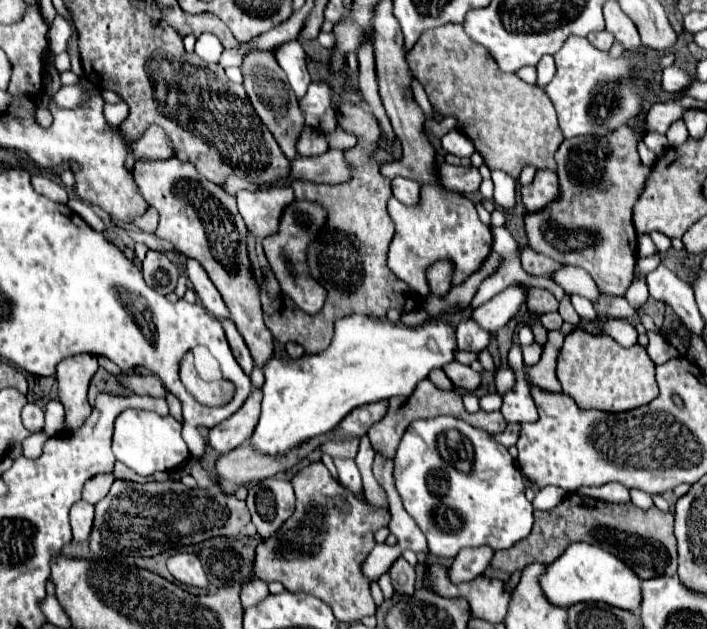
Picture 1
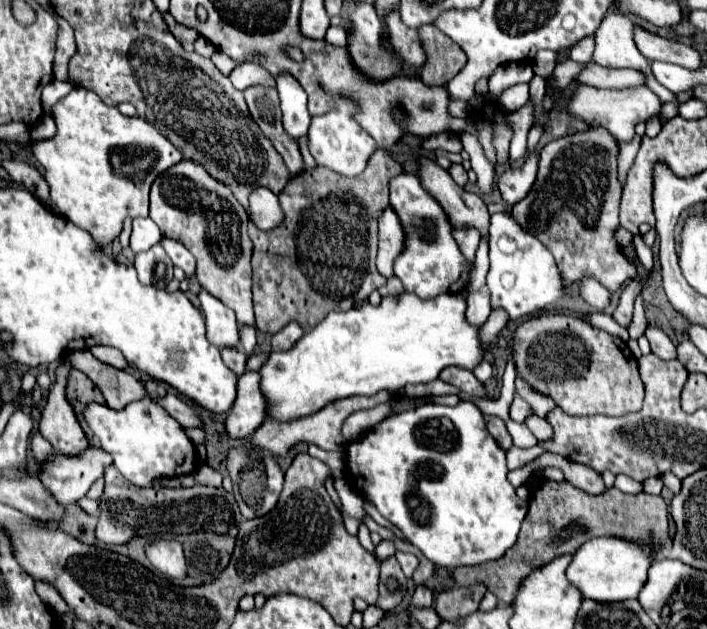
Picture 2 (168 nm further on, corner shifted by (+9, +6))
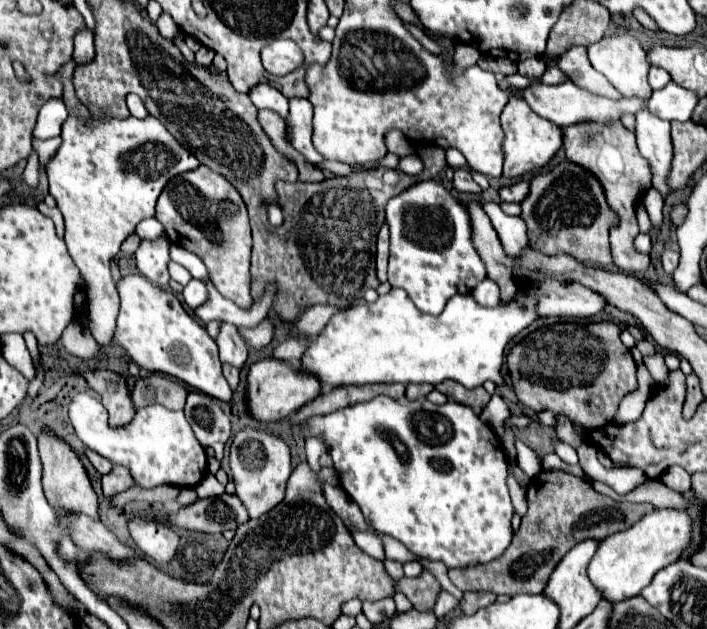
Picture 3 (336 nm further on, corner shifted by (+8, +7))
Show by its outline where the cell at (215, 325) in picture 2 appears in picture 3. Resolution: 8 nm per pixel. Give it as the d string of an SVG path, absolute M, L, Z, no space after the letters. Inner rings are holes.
M228 322L222 324L216 344L220 348L220 360L242 370L242 366L248 358L248 348L246 348L246 344L234 324L228 324Z

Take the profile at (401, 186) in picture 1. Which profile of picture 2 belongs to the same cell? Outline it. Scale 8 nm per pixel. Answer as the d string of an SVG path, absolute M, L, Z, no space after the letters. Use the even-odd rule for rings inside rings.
M401 173L389 183L391 207L401 219L407 241L395 261L395 275L403 281L405 291L419 299L433 299L441 293L461 293L469 285L471 263L467 263L451 237L451 223L441 205L421 187L417 175Z

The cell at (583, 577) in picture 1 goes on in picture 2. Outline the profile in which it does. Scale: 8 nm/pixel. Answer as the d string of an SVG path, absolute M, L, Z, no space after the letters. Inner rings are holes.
M599 537L583 543L573 555L565 575L571 585L575 585L583 597L597 601L627 601L637 599L641 587L647 581L647 569L651 557L645 555L637 545L617 539L617 537Z

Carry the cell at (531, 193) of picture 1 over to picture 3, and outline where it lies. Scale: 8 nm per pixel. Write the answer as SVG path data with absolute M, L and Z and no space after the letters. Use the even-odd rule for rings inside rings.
M518 182L510 188L502 188L500 198L502 198L502 202L522 202L528 194L528 188L530 188L528 182Z

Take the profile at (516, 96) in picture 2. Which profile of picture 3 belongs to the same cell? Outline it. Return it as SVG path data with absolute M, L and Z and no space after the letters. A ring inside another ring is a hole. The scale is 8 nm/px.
M514 96L506 104L506 108L502 110L500 122L502 122L502 130L504 130L504 142L502 142L504 172L502 172L502 176L506 176L506 178L518 178L532 170L544 168L554 158L554 154L562 148L562 130L556 124L552 124L550 120L544 120L538 114L534 114L528 108L528 104L518 96Z

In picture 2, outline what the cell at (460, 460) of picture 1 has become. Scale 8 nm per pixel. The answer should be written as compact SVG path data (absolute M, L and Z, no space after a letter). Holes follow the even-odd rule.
M461 401L459 405L455 407L449 407L449 405L433 405L433 403L427 403L427 405L421 405L417 409L411 409L411 411L403 411L403 413L397 413L393 417L389 417L387 421L381 421L377 423L361 441L351 441L347 445L347 471L345 471L345 477L347 481L351 479L351 485L363 493L363 497L367 497L371 503L377 505L379 513L389 519L395 527L399 527L403 531L403 535L429 559L433 561L435 565L439 567L447 567L447 569L455 569L459 565L479 565L479 563L487 563L487 561L493 561L493 559L499 559L507 549L511 549L517 541L517 535L519 535L519 527L521 527L521 521L527 513L527 501L519 499L517 493L515 493L515 487L507 481L507 465L505 465L505 451L499 447L499 443L489 435L487 427L485 427L485 421L483 421L483 413L481 409L471 403L471 401Z

